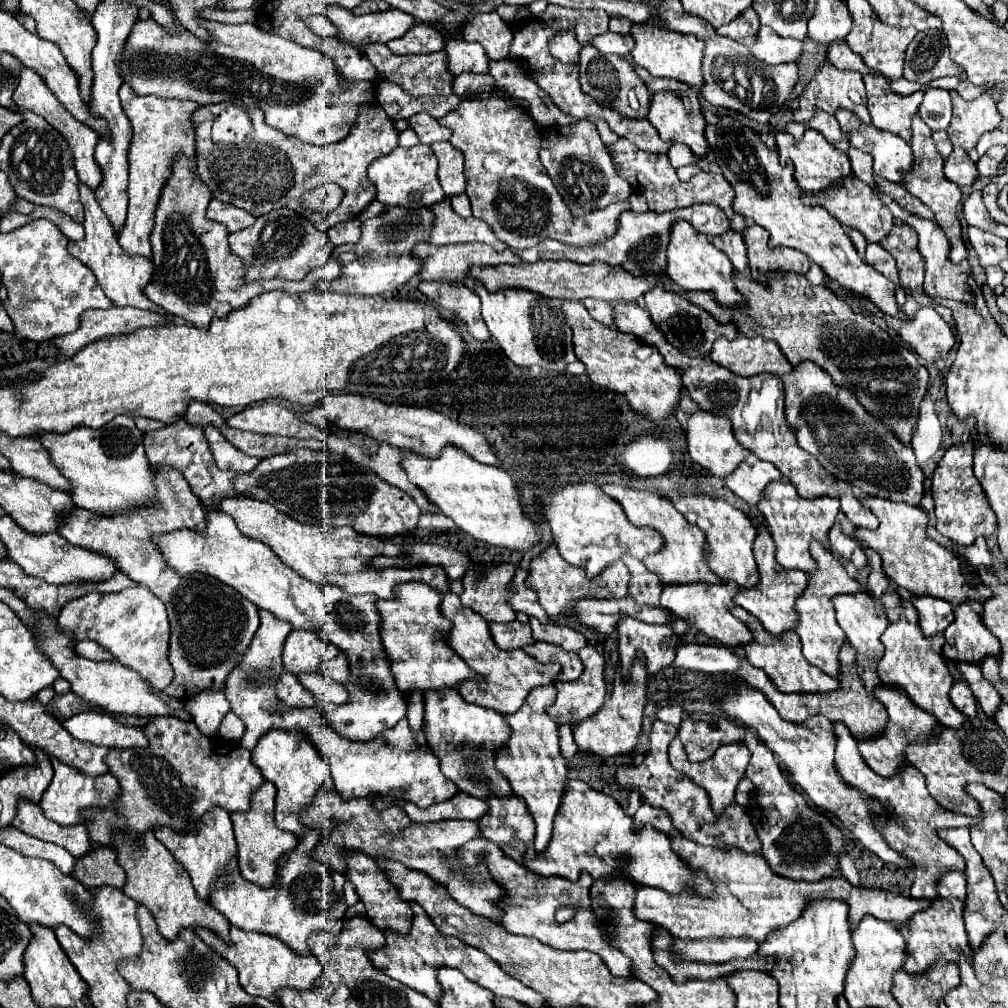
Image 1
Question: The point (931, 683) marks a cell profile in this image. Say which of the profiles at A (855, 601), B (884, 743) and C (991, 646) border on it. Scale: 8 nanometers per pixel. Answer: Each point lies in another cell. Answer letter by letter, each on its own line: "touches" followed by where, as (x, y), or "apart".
A: touches (882, 652)
B: touches (912, 701)
C: touches (942, 648)

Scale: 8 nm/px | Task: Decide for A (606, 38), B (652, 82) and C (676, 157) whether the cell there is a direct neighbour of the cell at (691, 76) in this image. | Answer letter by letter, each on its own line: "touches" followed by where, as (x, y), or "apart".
A: touches (633, 45)
B: touches (663, 76)
C: apart

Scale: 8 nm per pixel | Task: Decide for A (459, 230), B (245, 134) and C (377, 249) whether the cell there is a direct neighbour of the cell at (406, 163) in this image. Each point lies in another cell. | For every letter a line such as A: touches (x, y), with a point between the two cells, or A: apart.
A: touches (437, 202)
B: touches (370, 164)
C: touches (406, 207)

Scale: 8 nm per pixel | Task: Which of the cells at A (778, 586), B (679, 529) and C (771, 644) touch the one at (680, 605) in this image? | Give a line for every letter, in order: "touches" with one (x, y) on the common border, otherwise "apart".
A: touches (735, 594)
B: touches (692, 582)
C: touches (742, 621)

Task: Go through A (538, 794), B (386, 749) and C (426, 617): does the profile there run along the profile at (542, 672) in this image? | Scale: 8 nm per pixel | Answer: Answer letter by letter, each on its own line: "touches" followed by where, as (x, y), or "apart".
A: touches (526, 696)
B: apart
C: touches (449, 644)

